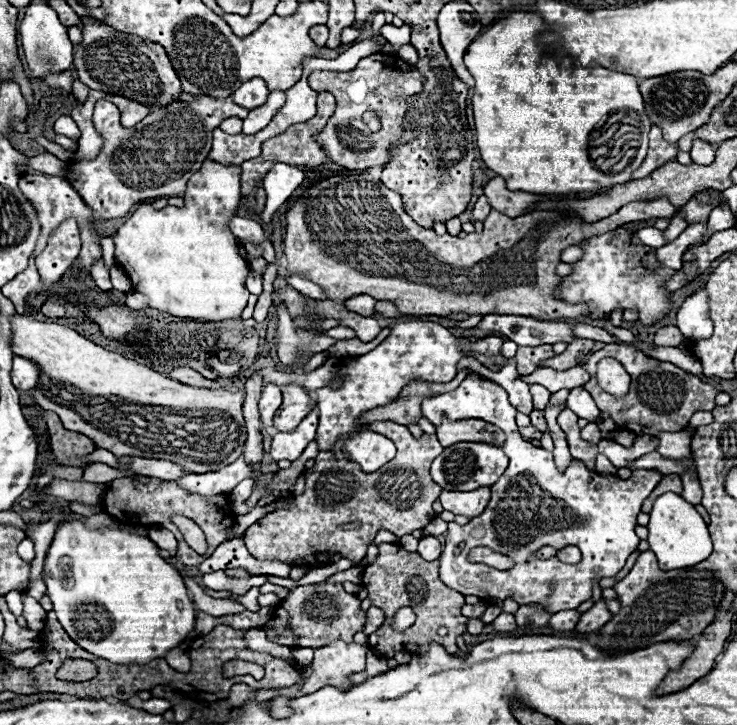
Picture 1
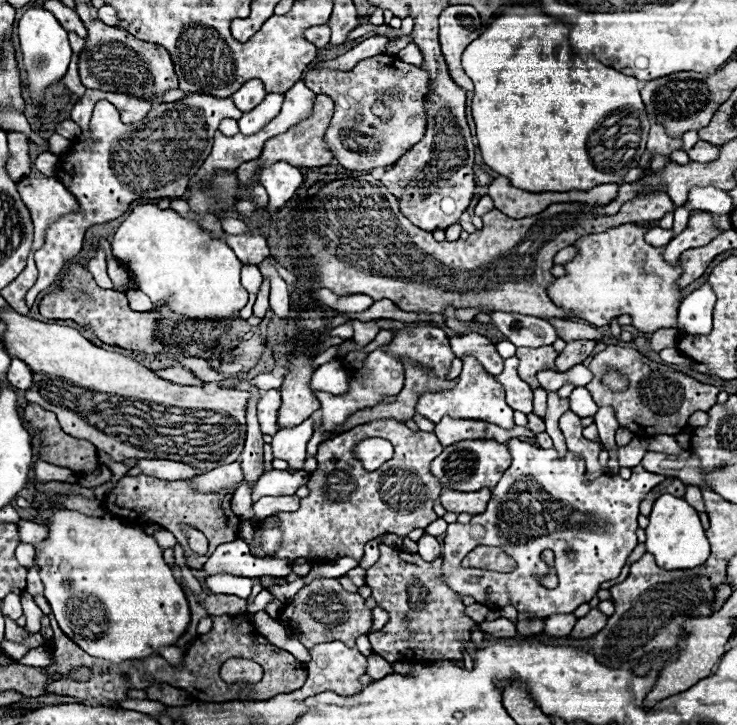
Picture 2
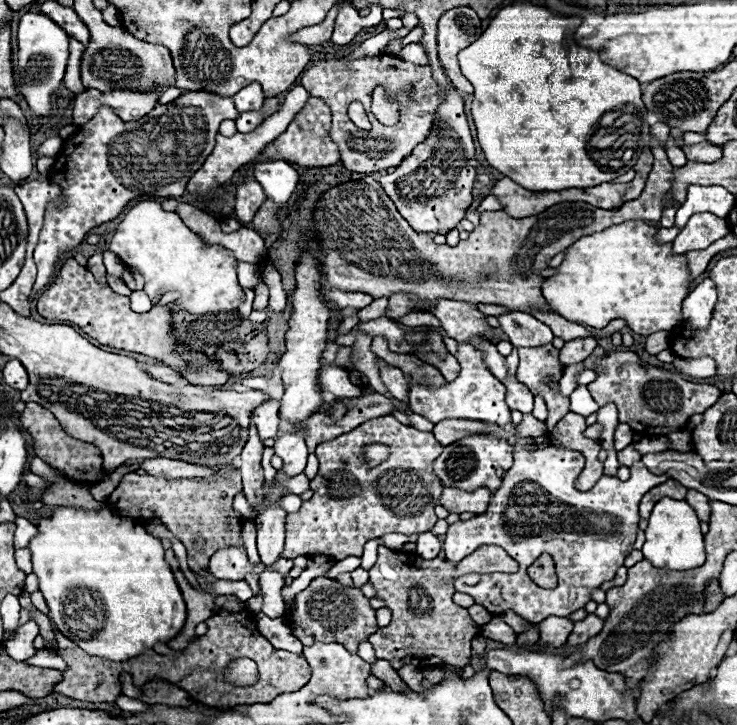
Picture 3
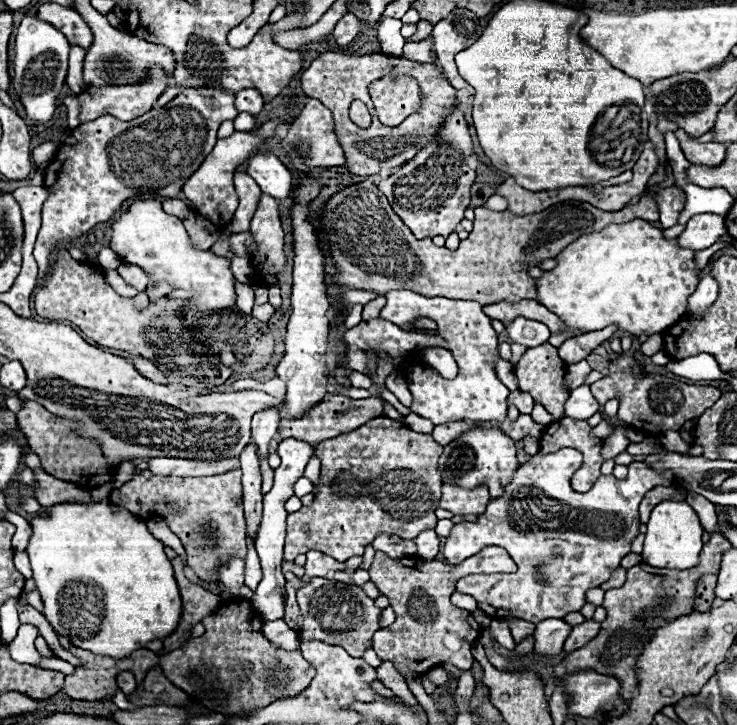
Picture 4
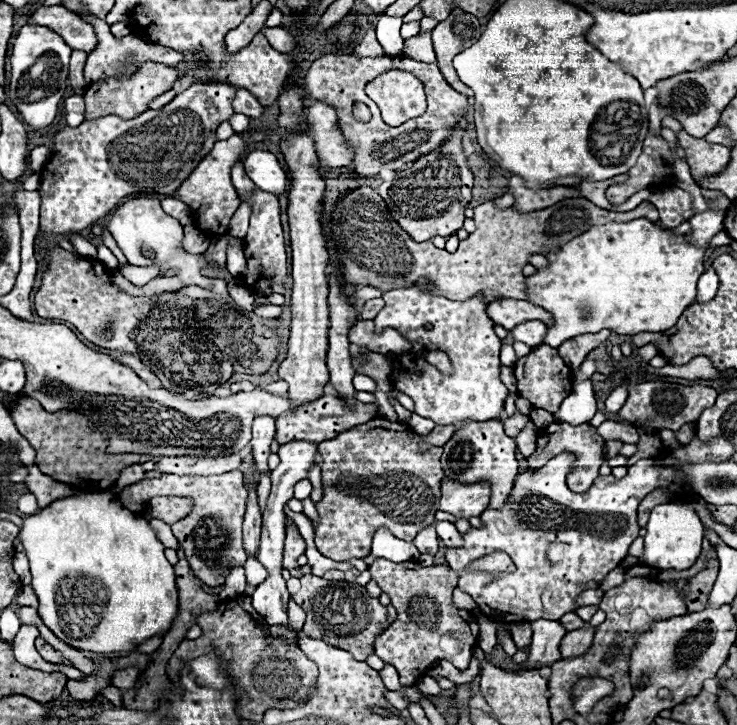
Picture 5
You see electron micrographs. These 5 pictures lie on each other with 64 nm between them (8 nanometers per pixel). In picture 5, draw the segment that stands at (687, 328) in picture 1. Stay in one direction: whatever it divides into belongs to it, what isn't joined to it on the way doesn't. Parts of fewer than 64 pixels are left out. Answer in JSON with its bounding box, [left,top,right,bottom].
[696,268,718,304]

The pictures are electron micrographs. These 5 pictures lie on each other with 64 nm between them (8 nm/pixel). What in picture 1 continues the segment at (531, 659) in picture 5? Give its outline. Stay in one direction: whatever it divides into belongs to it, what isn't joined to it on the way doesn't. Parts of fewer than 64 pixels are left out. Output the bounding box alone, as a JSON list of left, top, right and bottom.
[550,610,580,632]

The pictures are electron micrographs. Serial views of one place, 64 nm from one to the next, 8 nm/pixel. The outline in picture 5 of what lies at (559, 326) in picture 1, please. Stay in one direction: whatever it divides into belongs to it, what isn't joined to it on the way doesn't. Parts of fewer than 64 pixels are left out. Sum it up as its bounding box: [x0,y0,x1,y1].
[510,320,546,346]

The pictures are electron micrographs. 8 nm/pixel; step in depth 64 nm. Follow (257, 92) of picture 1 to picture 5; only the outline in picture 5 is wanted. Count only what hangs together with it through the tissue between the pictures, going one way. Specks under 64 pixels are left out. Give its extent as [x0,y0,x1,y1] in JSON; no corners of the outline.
[232,90,262,118]

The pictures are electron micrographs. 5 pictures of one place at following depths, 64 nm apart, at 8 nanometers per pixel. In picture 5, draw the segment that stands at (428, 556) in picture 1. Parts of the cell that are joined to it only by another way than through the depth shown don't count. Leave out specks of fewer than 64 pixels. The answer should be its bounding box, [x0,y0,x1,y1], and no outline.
[414,526,438,554]

